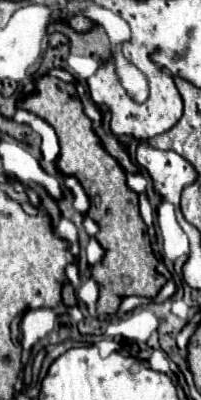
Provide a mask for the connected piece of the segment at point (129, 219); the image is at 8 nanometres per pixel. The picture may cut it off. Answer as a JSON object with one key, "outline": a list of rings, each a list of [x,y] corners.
{"outline":[[[45,75],[37,83],[37,89],[21,99],[21,107],[35,113],[55,129],[61,145],[61,153],[57,159],[59,171],[63,175],[75,177],[91,199],[91,209],[87,215],[99,225],[95,239],[105,249],[103,261],[93,267],[93,277],[99,283],[97,313],[101,317],[117,313],[121,299],[129,295],[157,297],[163,285],[159,281],[159,273],[155,271],[157,259],[147,237],[147,225],[139,215],[137,193],[127,187],[123,167],[105,151],[99,137],[93,133],[91,119],[83,113],[83,105],[75,85]]]}

